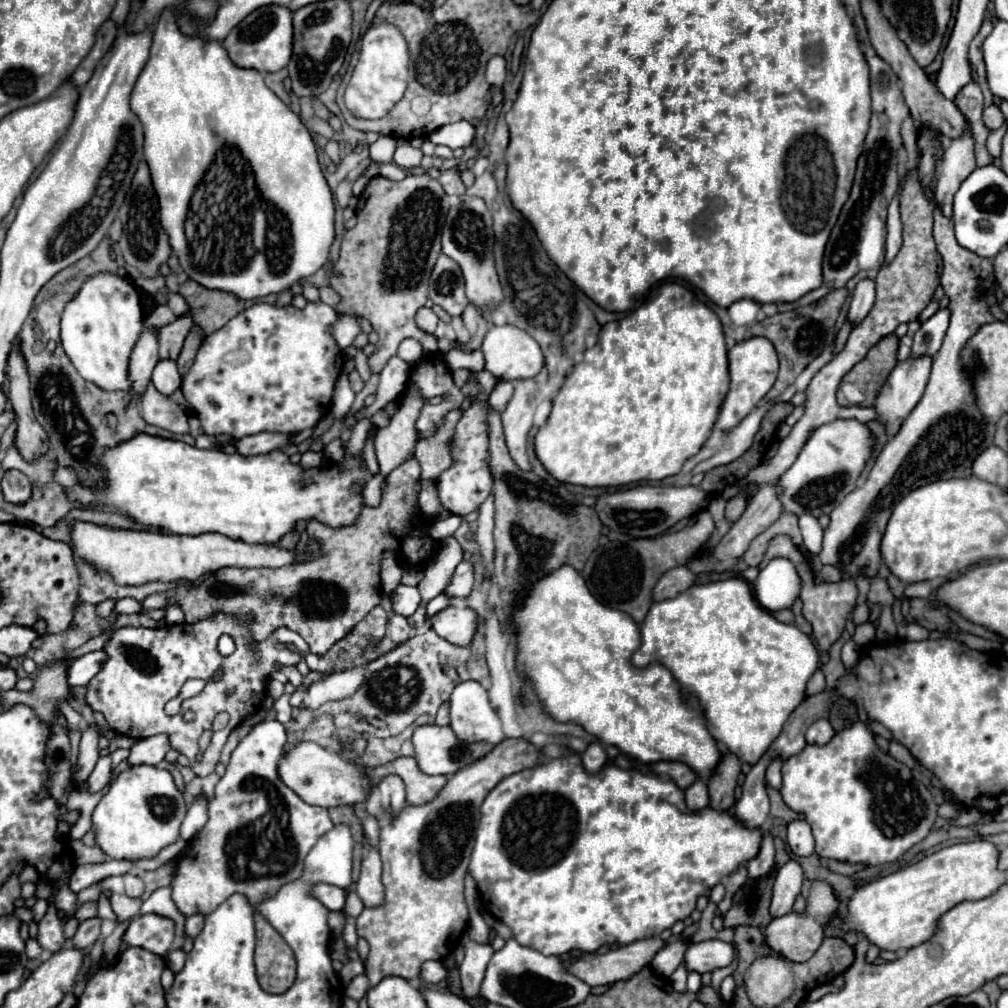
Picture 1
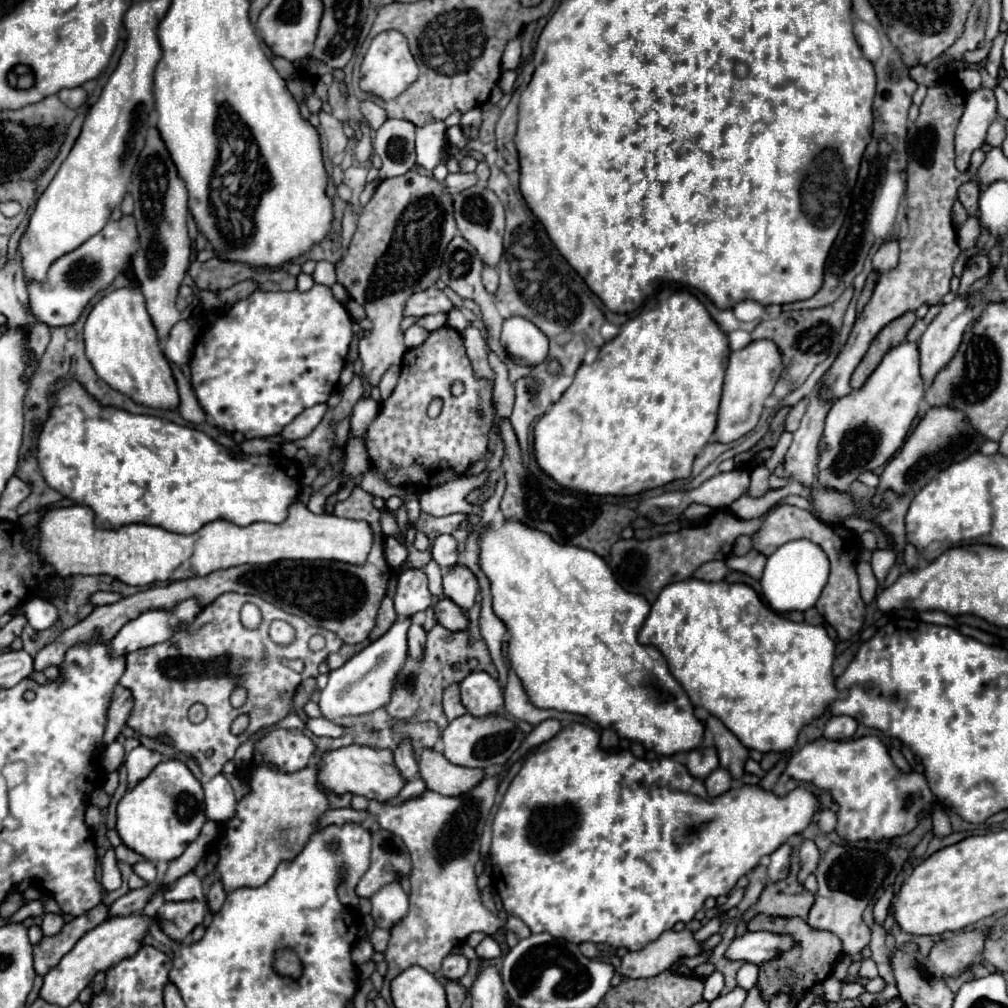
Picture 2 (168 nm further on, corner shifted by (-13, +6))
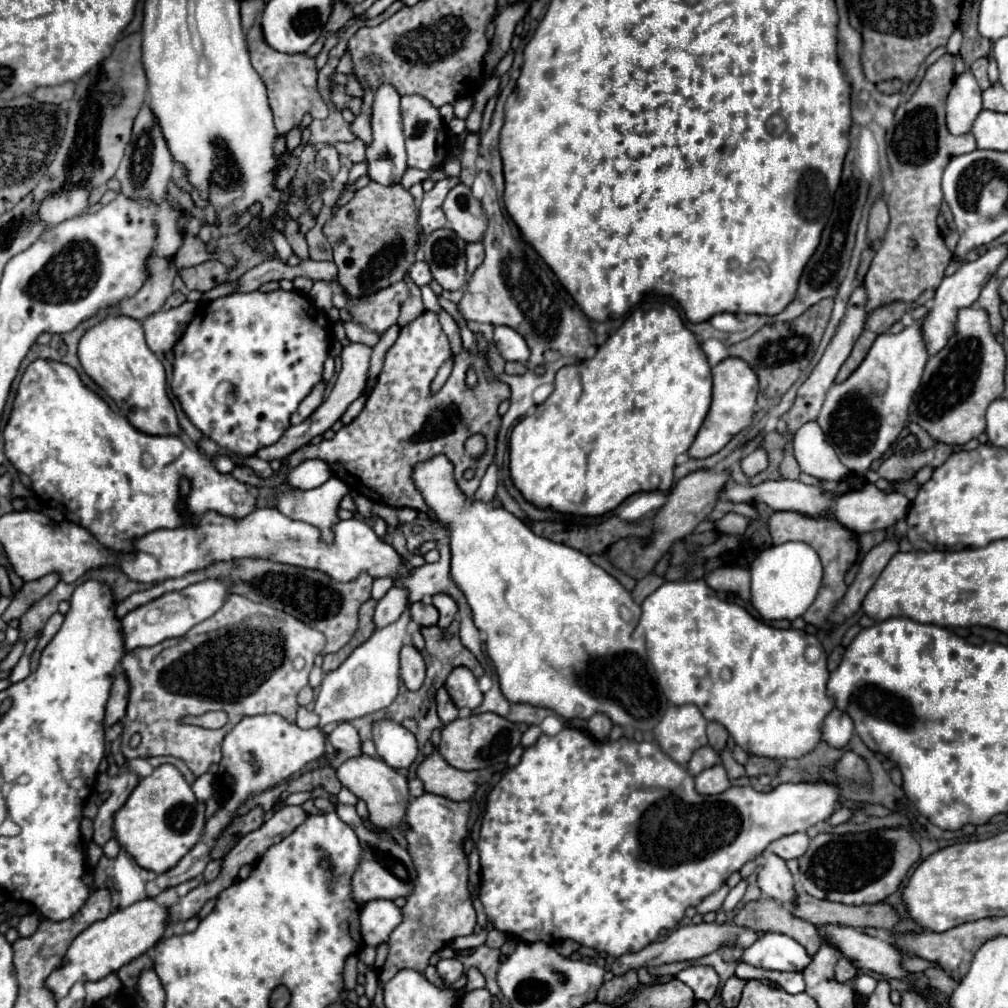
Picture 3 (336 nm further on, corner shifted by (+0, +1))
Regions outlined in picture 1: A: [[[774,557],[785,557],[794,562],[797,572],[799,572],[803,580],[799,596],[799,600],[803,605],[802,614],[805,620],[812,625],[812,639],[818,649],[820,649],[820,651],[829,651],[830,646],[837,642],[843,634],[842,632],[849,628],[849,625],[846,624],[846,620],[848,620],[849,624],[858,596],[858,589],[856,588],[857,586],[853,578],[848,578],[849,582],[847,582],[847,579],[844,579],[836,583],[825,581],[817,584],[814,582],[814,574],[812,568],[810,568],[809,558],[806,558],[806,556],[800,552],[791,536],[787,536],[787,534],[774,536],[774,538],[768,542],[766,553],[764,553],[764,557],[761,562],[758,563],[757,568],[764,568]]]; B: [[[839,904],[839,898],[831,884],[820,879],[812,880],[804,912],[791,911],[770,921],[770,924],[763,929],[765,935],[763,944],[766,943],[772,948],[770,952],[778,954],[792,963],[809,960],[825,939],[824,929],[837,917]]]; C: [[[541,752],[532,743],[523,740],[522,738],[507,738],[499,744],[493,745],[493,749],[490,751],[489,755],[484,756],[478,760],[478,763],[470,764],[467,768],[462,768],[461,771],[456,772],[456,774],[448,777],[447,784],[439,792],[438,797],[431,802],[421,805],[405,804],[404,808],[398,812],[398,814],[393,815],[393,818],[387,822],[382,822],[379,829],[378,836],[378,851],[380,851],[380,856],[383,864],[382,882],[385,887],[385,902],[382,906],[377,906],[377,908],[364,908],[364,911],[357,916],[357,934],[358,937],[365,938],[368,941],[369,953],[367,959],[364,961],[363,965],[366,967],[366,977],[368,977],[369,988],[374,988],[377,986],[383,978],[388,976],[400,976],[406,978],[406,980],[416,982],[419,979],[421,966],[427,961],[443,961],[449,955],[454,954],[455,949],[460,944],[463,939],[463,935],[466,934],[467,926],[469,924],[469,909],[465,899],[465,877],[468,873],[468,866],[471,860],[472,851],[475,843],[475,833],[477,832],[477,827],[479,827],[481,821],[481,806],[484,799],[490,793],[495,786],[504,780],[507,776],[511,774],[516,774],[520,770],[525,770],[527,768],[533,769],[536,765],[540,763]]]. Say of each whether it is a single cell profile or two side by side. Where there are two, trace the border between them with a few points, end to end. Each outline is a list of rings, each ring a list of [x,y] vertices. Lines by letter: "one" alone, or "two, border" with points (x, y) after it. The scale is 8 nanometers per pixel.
A: one
B: one
C: one

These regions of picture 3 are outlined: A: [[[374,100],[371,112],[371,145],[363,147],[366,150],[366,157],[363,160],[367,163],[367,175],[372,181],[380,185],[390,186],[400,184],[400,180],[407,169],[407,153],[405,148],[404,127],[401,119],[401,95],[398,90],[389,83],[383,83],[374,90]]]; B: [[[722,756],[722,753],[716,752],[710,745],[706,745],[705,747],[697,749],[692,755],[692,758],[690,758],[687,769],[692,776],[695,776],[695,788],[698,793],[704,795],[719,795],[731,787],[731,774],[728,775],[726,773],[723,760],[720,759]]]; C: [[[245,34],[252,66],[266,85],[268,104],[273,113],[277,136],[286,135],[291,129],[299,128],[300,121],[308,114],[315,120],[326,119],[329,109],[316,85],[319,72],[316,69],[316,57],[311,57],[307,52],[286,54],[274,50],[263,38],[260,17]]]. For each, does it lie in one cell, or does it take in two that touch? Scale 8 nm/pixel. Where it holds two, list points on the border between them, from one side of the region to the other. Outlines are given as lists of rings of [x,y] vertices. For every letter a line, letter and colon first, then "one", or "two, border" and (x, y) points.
A: one
B: two, border (722, 763), (709, 766), (695, 776)
C: one

